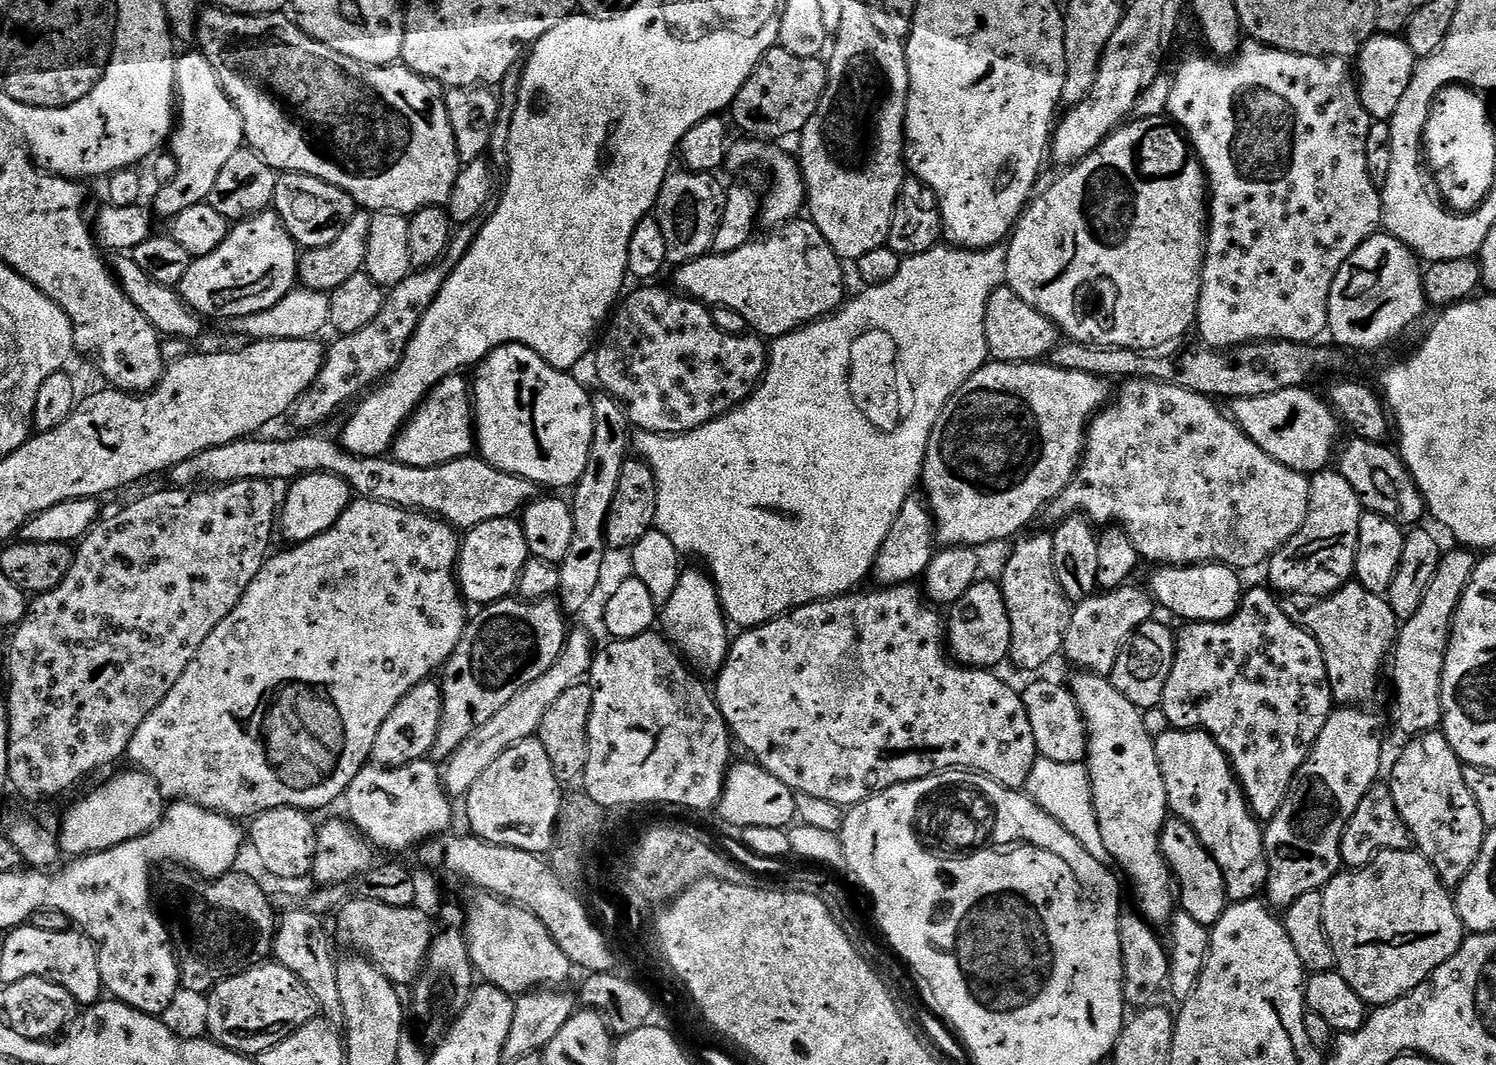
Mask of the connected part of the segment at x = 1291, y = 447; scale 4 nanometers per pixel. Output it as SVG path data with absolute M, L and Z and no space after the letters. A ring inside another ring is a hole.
M1307 387L1278 390L1278 394L1266 394L1262 398L1242 398L1231 401L1230 415L1252 441L1270 458L1282 462L1290 470L1305 474L1325 471L1333 463L1337 451L1336 435L1342 425L1327 399L1308 392Z

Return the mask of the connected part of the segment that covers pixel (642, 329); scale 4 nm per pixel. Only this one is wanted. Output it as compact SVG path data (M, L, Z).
M656 286L637 287L640 288L637 292L629 291L619 301L594 352L596 376L600 379L599 387L608 395L616 397L617 402L624 407L628 423L633 429L658 432L662 436L677 436L717 420L748 400L764 378L769 349L759 335L731 336L718 330L718 326L714 326L711 311L700 301L671 287L652 287Z

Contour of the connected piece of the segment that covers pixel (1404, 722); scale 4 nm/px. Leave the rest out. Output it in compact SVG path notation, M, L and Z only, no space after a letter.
M1463 546L1453 549L1453 552L1445 551L1441 555L1438 574L1434 574L1434 582L1430 582L1430 587L1422 598L1422 606L1418 606L1416 613L1398 628L1394 645L1396 665L1392 668L1392 680L1396 683L1396 724L1408 738L1421 736L1424 732L1435 732L1444 722L1440 695L1452 619L1456 617L1462 594L1478 563L1475 551Z

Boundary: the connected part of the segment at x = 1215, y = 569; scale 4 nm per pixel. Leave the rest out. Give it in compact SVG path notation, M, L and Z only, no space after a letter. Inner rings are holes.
M1194 564L1191 566L1160 566L1155 569L1150 583L1152 599L1168 612L1181 616L1184 622L1218 624L1227 622L1240 608L1241 573L1224 564Z

